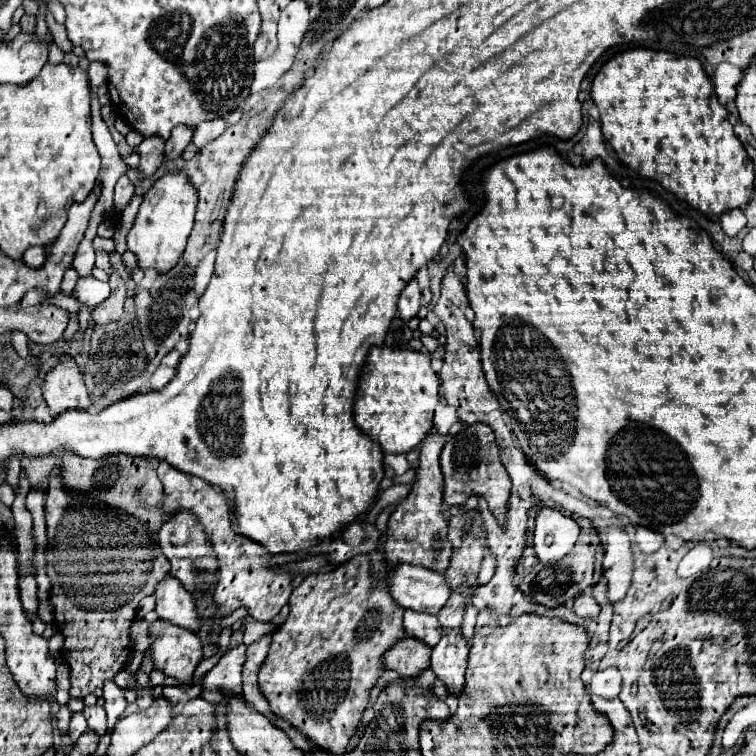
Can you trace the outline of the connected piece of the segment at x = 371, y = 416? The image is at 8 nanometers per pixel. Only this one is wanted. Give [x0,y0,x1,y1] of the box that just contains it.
[353,347,439,453]

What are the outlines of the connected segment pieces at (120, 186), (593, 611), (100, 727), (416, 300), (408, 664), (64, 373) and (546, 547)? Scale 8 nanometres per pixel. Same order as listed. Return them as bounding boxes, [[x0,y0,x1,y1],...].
[[115,175,133,211],[573,589,601,619],[83,705,107,735],[399,281,421,321],[385,637,431,679],[43,355,91,417],[535,507,579,561]]

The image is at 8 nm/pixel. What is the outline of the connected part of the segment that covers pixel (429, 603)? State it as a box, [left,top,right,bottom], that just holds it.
[389,565,451,615]

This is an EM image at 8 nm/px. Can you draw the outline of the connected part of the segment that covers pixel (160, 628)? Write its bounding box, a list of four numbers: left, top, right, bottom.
[149,621,203,685]

